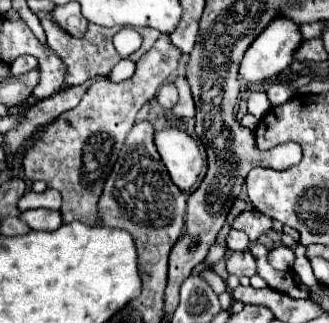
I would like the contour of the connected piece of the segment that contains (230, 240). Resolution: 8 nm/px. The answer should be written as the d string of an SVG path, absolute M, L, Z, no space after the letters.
M230 229L228 237L226 237L226 243L228 243L230 251L246 251L248 245L250 245L248 235L244 231L236 231L236 229Z

